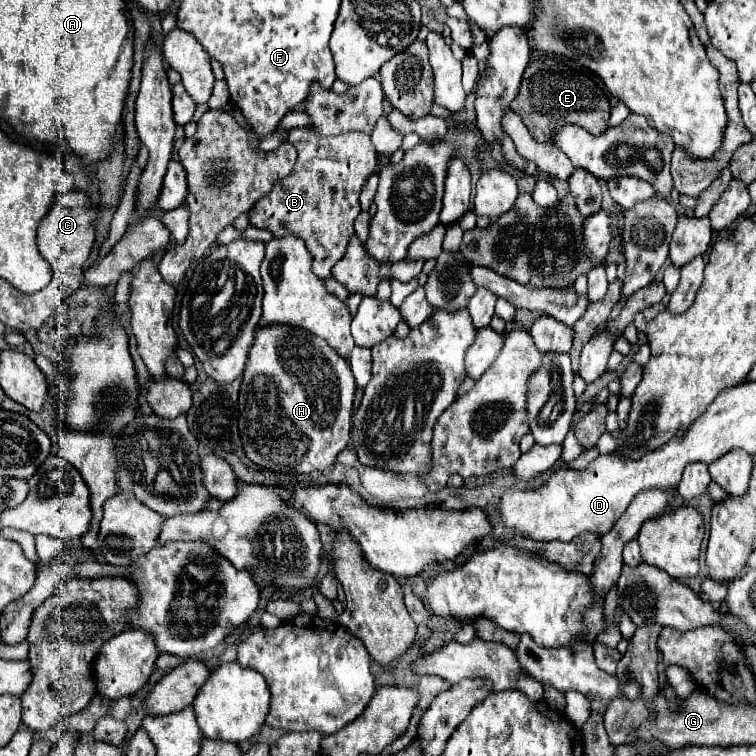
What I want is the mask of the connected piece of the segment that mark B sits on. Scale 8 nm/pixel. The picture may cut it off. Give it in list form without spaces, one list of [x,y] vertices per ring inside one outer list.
[[[308,127],[288,133],[288,141],[298,151],[298,161],[288,177],[258,199],[248,213],[250,225],[276,235],[296,235],[304,239],[314,257],[312,271],[320,279],[332,277],[332,267],[344,257],[348,239],[354,233],[354,219],[360,213],[358,195],[366,179],[376,171],[378,153],[370,135],[352,131],[350,135],[320,137]]]

